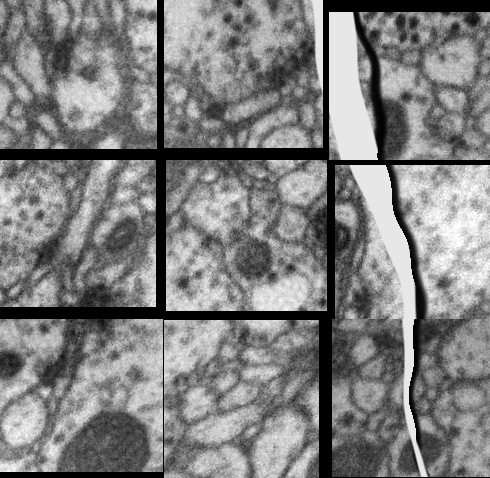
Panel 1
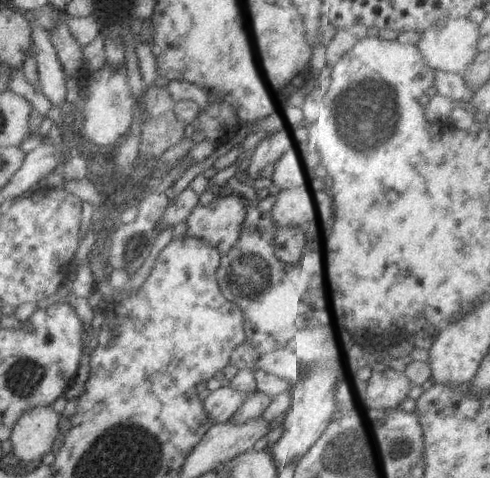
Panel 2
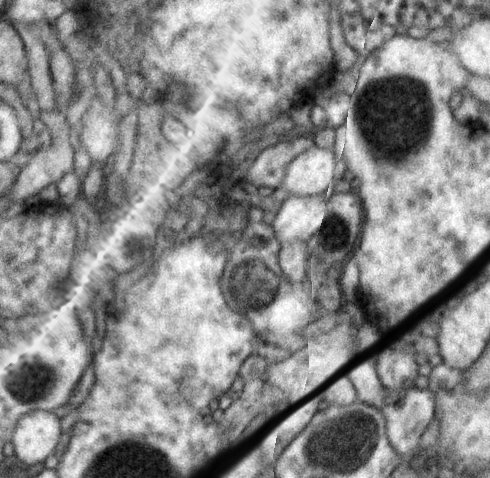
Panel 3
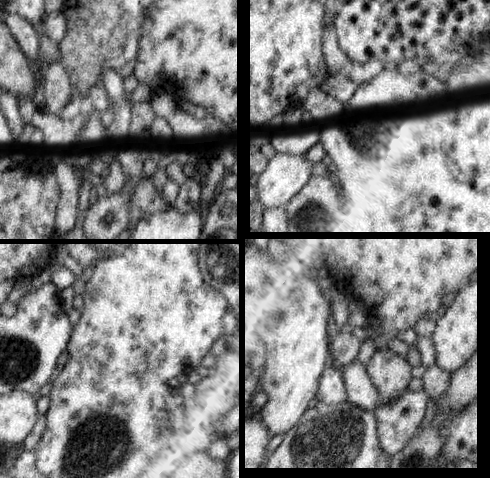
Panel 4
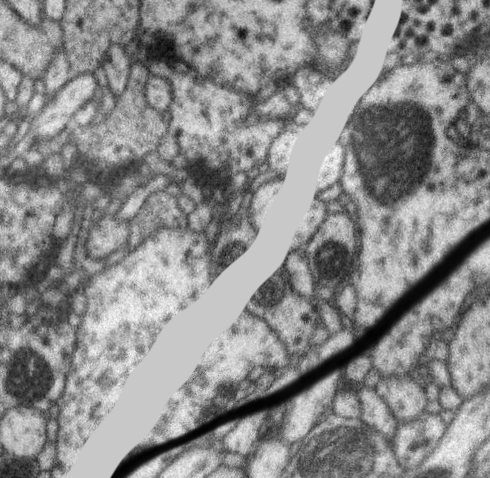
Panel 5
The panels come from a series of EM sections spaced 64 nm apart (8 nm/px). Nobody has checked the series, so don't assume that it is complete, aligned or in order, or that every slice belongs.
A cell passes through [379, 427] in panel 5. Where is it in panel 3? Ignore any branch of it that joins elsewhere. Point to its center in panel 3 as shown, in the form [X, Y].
[367, 387]

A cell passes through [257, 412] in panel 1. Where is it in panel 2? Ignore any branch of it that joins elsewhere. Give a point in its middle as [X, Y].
[225, 441]

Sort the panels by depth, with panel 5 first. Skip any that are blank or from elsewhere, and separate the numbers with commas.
5, 4, 3, 2, 1

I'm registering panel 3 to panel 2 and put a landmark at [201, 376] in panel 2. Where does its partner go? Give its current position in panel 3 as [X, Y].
[213, 395]

